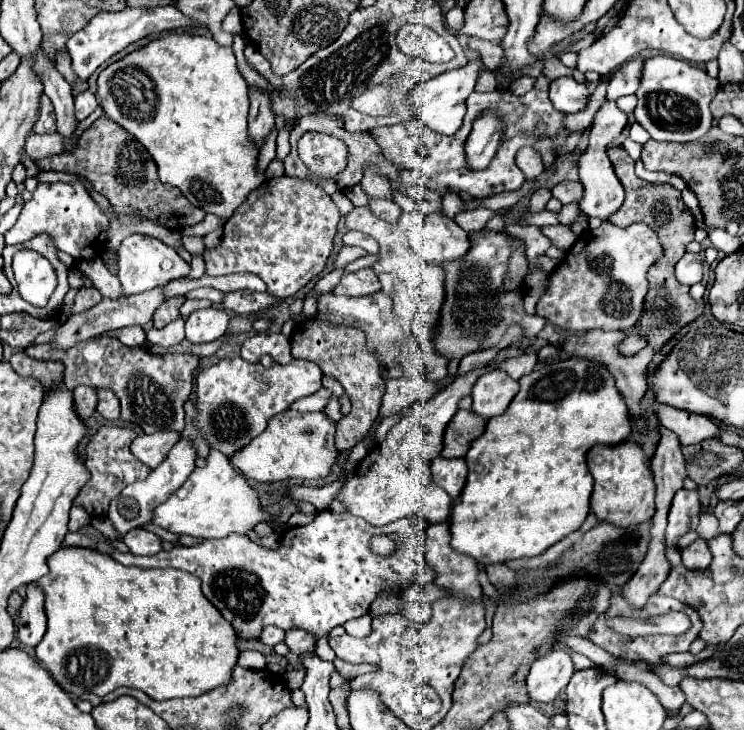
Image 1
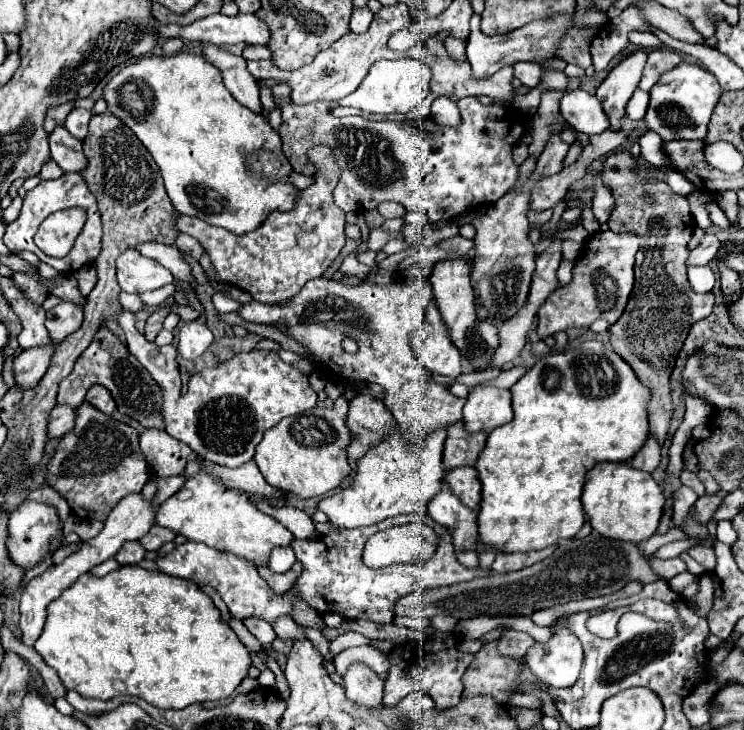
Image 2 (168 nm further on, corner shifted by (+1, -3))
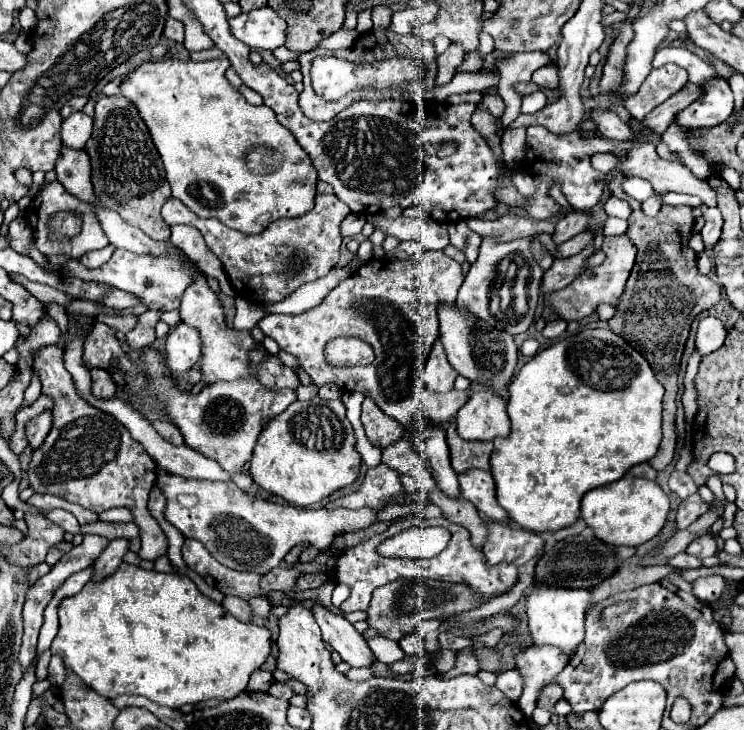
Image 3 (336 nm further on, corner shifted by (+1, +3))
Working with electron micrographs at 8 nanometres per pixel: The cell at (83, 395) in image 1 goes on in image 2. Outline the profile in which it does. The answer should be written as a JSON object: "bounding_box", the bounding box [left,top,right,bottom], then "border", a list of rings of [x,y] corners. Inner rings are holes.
{"bounding_box":[49,404,77,438],"border":[[[59,404],[49,416],[49,438],[61,438],[75,428],[77,408],[69,404]]]}

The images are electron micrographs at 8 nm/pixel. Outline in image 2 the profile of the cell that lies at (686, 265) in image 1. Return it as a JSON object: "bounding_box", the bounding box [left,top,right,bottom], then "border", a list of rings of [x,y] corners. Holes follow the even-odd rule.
{"bounding_box":[687,236,721,266],"border":[[[705,236],[705,238],[699,242],[699,246],[697,246],[695,250],[691,250],[689,260],[687,260],[687,266],[707,266],[707,264],[715,258],[719,246],[721,246],[719,238],[715,238],[715,236]]]}

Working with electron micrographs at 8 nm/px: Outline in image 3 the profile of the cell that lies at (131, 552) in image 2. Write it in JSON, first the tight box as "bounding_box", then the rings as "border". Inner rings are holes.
{"bounding_box":[93,538,127,582],"border":[[[117,538],[111,540],[109,546],[97,556],[97,560],[93,562],[93,582],[103,580],[105,576],[111,576],[119,564],[123,562],[123,554],[127,552],[127,540],[125,538]]]}

